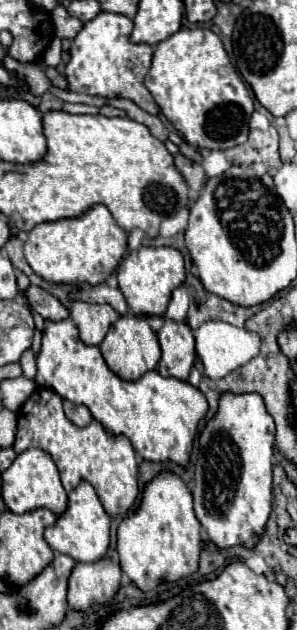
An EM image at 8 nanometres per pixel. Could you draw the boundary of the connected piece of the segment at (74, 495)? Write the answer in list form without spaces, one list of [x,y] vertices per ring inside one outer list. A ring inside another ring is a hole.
[[[81,481],[71,493],[69,493],[69,503],[63,515],[57,517],[55,525],[45,529],[45,541],[49,543],[49,547],[57,553],[65,553],[69,557],[73,557],[75,561],[83,561],[83,563],[93,563],[99,557],[103,557],[107,553],[109,547],[109,527],[111,521],[103,509],[103,505],[97,499],[95,489],[87,483]]]

